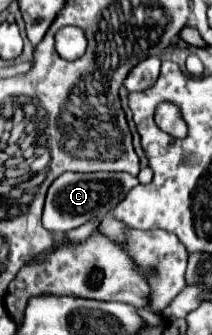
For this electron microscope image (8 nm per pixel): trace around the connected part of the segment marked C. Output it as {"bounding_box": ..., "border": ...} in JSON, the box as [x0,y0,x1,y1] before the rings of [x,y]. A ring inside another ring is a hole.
{"bounding_box":[43,172,139,234],"border":[[[65,172],[49,186],[45,210],[43,210],[43,226],[55,234],[69,232],[69,230],[93,220],[103,210],[115,208],[129,194],[129,190],[137,184],[139,184],[139,180],[125,172],[95,172],[95,174]]]}

